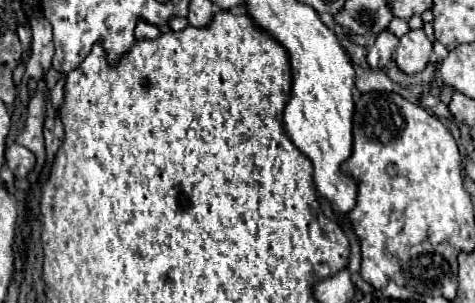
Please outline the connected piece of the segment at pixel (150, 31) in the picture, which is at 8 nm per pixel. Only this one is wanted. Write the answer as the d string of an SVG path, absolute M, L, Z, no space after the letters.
M139 19L136 25L136 39L155 39L160 35L160 30L157 26L147 23L146 21Z

